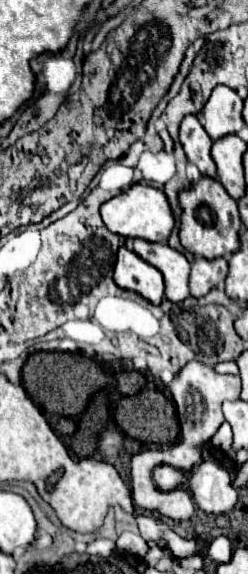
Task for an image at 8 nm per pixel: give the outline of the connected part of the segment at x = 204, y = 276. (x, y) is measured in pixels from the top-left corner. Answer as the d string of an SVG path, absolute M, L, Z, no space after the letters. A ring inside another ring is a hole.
M197 257L191 265L191 279L189 279L191 295L203 297L213 287L217 287L225 277L227 277L227 259L225 257L215 257L215 259Z

